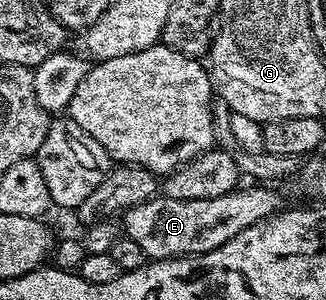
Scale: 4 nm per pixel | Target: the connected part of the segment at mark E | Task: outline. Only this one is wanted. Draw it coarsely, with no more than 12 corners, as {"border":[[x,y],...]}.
{"border":[[269,185],[124,212],[146,260],[205,255],[282,210]]}

